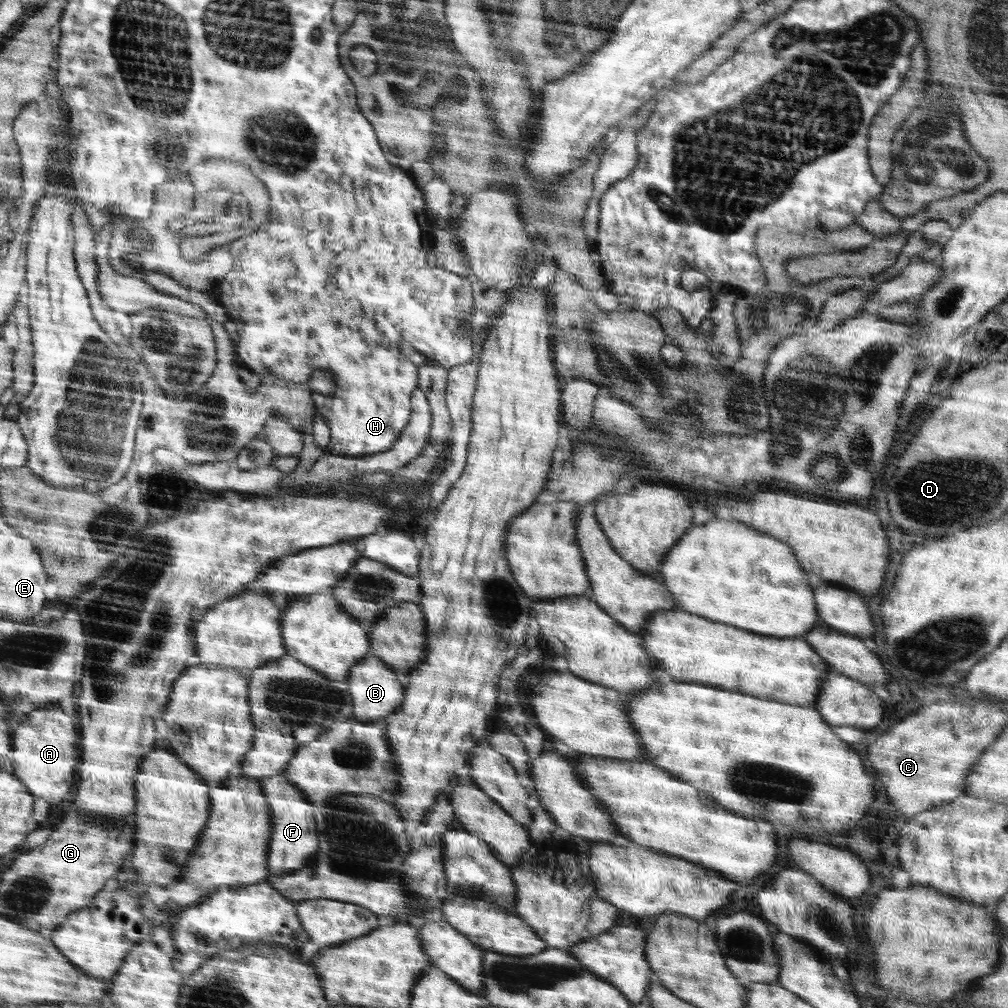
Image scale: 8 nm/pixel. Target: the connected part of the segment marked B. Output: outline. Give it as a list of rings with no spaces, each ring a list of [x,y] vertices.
[[[372,655],[358,661],[346,681],[353,699],[353,718],[357,721],[381,721],[387,714],[399,709],[405,700],[405,688],[400,682],[396,682],[392,667]]]

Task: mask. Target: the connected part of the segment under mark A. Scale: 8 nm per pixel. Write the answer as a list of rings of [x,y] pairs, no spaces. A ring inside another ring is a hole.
[[[52,706],[42,709],[19,724],[14,732],[15,747],[13,757],[15,774],[30,786],[30,790],[54,804],[69,799],[72,788],[78,782],[78,766],[82,763],[82,748],[78,745],[78,724],[62,708]],[[18,770],[18,772],[16,772]]]

